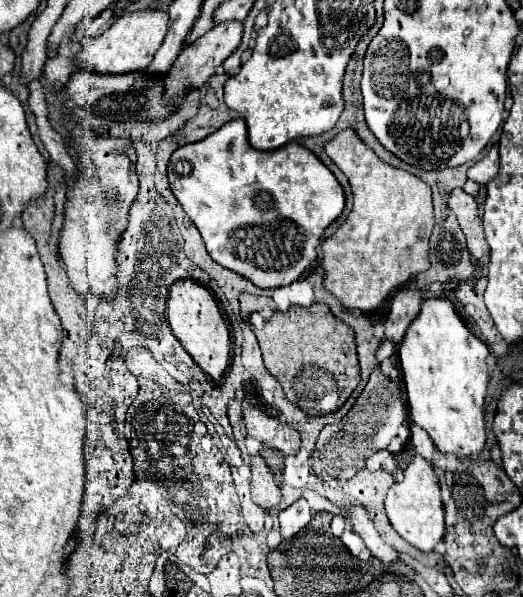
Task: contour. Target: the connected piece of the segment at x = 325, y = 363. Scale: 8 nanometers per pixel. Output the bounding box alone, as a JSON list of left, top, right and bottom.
[253,303,359,415]

